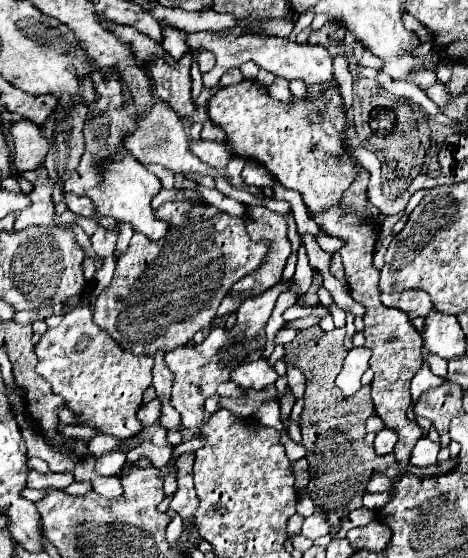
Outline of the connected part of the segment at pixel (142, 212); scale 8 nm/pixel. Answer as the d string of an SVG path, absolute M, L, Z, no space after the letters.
M119 154L115 158L115 162L111 162L105 172L103 172L103 184L99 188L93 188L87 192L87 196L93 200L95 204L95 216L91 216L91 220L95 224L99 224L101 218L111 216L117 222L127 222L133 226L135 232L145 234L149 240L159 240L169 224L165 220L159 220L151 208L151 200L161 192L161 182L155 174L147 172L147 168L143 164L139 164L135 158L131 158L129 154Z

